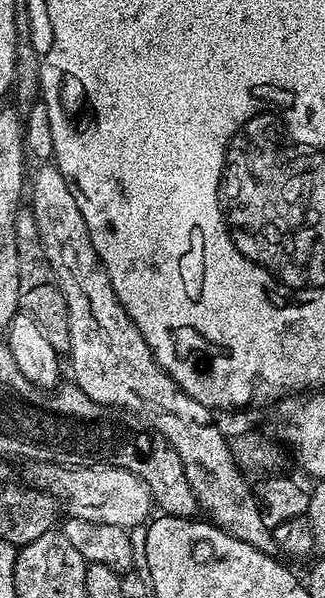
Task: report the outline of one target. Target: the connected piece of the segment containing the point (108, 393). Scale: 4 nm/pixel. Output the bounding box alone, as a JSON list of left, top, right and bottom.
[28,164,274,554]

